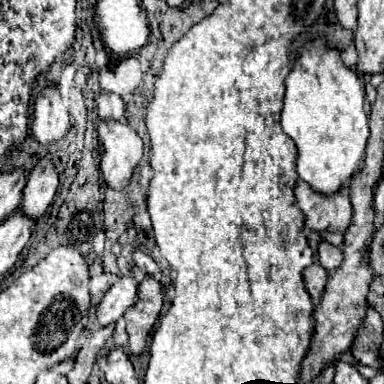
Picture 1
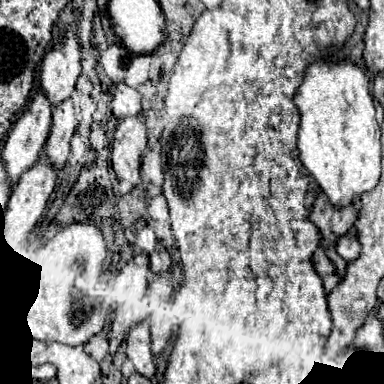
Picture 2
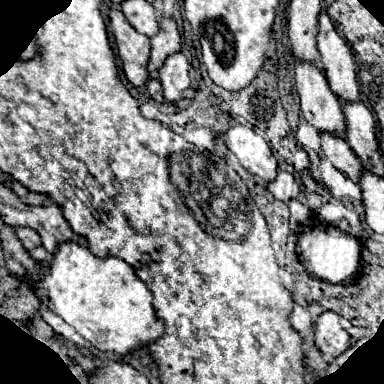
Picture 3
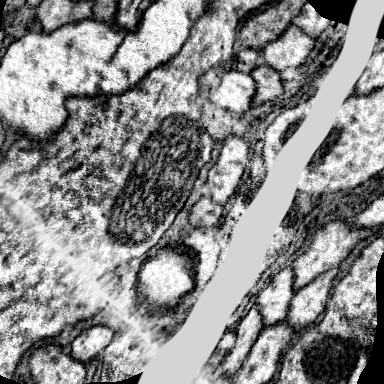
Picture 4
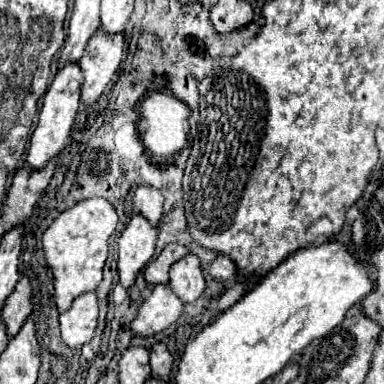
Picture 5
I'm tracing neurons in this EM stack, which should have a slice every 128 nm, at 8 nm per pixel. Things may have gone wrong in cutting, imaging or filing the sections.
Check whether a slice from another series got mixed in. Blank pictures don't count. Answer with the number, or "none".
none

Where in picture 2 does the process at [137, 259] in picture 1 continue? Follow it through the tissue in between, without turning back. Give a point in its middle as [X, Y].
[160, 261]

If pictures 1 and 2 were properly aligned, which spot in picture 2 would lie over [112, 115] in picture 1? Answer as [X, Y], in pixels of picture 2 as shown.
[123, 96]

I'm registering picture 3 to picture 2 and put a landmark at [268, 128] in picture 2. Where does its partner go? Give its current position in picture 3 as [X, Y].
[172, 271]

